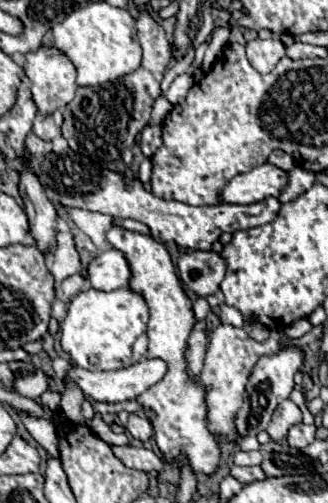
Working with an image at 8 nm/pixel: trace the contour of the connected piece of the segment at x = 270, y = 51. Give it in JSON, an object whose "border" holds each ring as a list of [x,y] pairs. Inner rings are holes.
{"border":[[[255,39],[247,43],[247,59],[259,73],[273,71],[285,53],[287,47],[281,39]]]}

